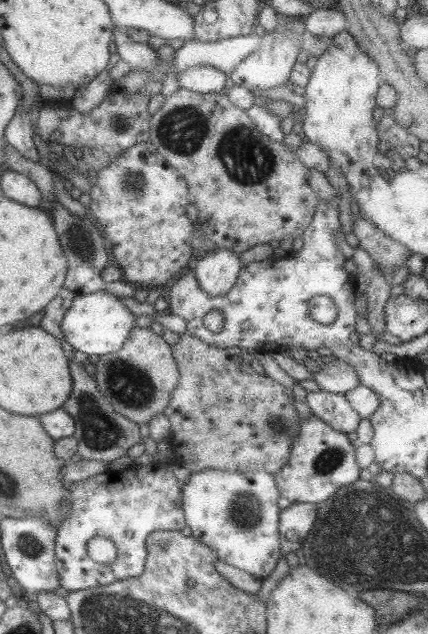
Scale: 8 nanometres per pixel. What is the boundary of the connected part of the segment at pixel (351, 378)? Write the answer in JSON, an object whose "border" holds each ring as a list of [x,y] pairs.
{"border":[[[339,359],[335,363],[322,363],[321,370],[313,373],[313,378],[323,391],[333,393],[344,394],[361,385],[355,369]]]}

